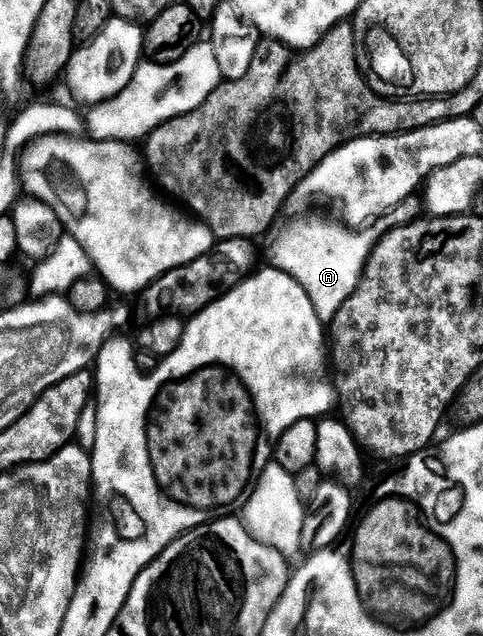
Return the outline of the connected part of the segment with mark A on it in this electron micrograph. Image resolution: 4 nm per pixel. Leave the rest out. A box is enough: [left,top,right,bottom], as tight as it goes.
[271,223,374,325]

